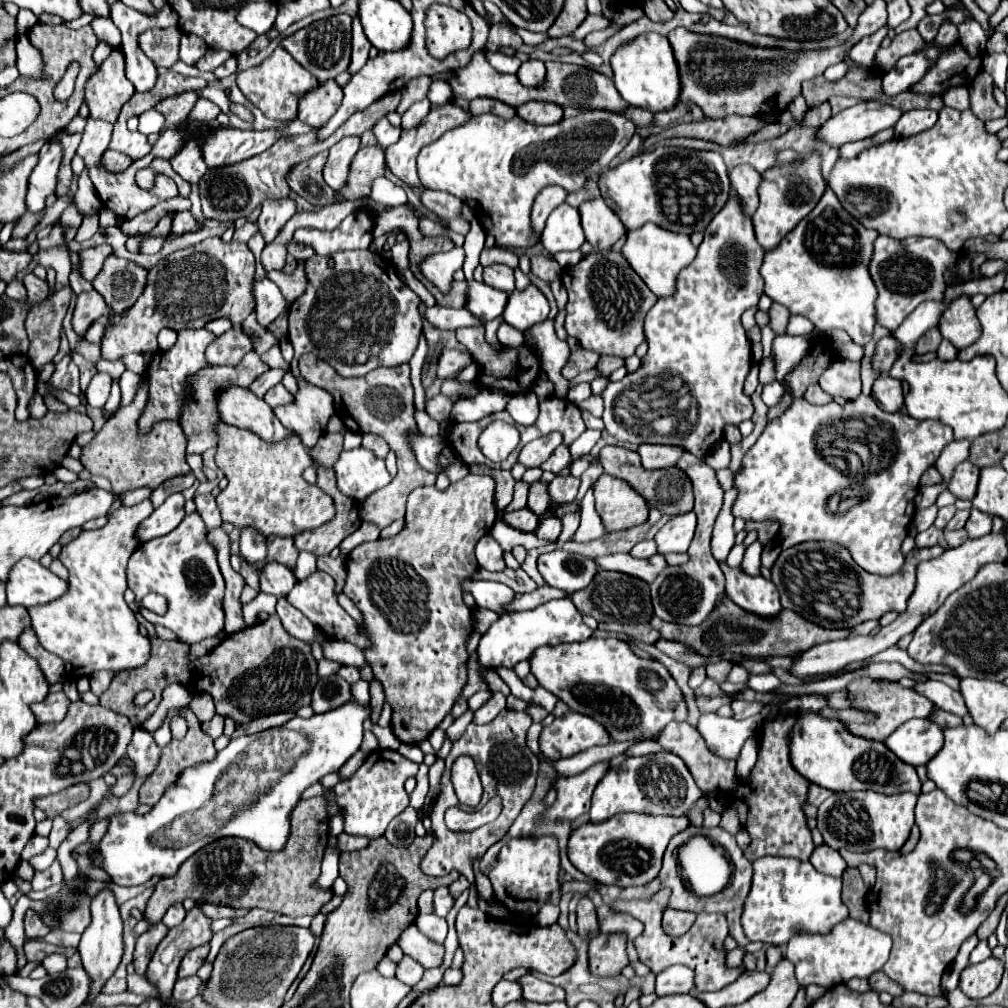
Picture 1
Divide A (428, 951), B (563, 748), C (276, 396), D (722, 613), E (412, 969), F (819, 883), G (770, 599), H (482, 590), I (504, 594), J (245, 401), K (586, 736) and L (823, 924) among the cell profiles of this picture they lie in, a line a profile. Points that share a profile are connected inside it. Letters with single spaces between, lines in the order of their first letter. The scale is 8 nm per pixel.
A
B K
C
D
E
F L
G
H I
J

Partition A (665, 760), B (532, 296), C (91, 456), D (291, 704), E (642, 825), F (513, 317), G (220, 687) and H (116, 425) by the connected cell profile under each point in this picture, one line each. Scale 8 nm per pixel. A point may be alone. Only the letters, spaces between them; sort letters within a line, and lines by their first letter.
A
B F
C H
D G
E

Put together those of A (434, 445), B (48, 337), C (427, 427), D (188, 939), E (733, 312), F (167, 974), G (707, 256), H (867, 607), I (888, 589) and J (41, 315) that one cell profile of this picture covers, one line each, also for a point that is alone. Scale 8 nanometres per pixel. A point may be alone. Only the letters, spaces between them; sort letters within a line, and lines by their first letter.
A
B J
C
D F
E G
H I

